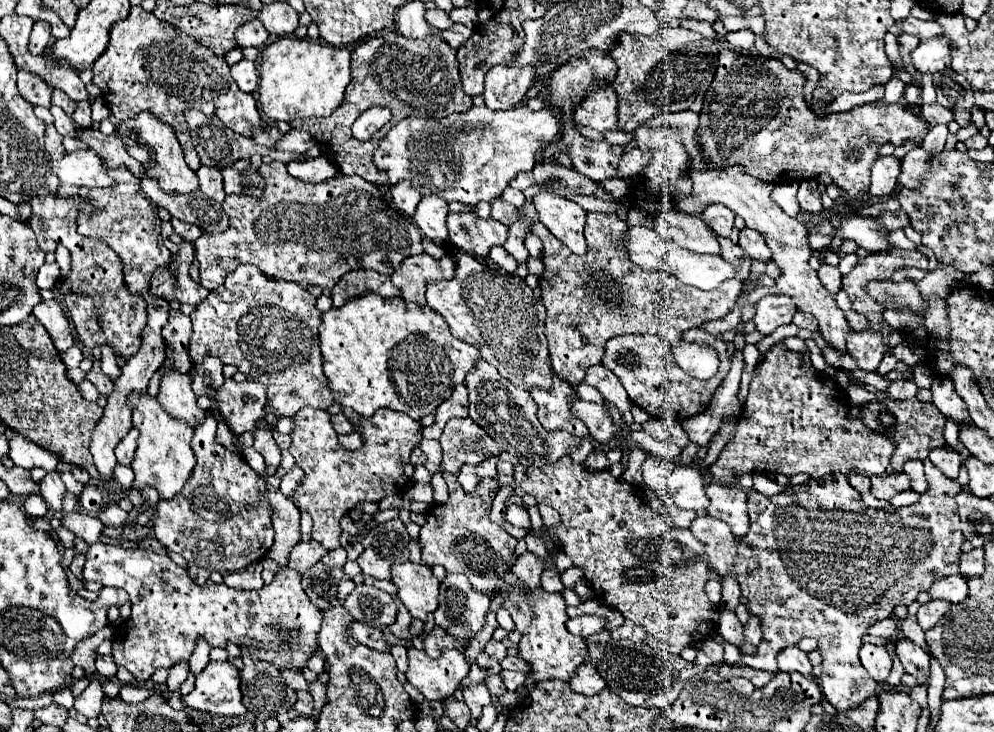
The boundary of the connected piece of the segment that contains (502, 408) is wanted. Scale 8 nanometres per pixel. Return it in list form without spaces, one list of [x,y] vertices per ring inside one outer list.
[[[478,361],[478,369],[474,375],[466,377],[466,387],[470,391],[468,415],[498,443],[504,451],[520,457],[522,465],[530,467],[546,467],[562,459],[564,455],[574,453],[580,447],[580,437],[570,435],[566,430],[546,431],[536,417],[536,403],[532,395],[522,387],[514,387],[508,379],[496,371],[496,367],[486,361]]]

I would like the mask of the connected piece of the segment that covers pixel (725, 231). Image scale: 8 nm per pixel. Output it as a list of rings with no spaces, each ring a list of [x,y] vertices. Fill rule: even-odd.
[[[708,205],[702,213],[700,219],[720,237],[730,237],[732,225],[734,225],[734,213],[726,209],[726,205]]]

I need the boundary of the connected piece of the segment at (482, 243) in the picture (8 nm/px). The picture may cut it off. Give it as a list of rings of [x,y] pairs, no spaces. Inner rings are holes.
[[[474,211],[468,213],[448,213],[450,243],[460,251],[488,257],[494,245],[504,245],[508,237],[508,227],[496,219],[480,219]]]

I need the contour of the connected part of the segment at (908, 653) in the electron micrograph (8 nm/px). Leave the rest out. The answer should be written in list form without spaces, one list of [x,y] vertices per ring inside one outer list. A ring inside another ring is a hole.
[[[900,639],[896,643],[896,653],[900,663],[904,665],[904,671],[912,675],[918,685],[924,685],[930,675],[930,653],[926,653],[920,645],[912,643],[910,639]]]

